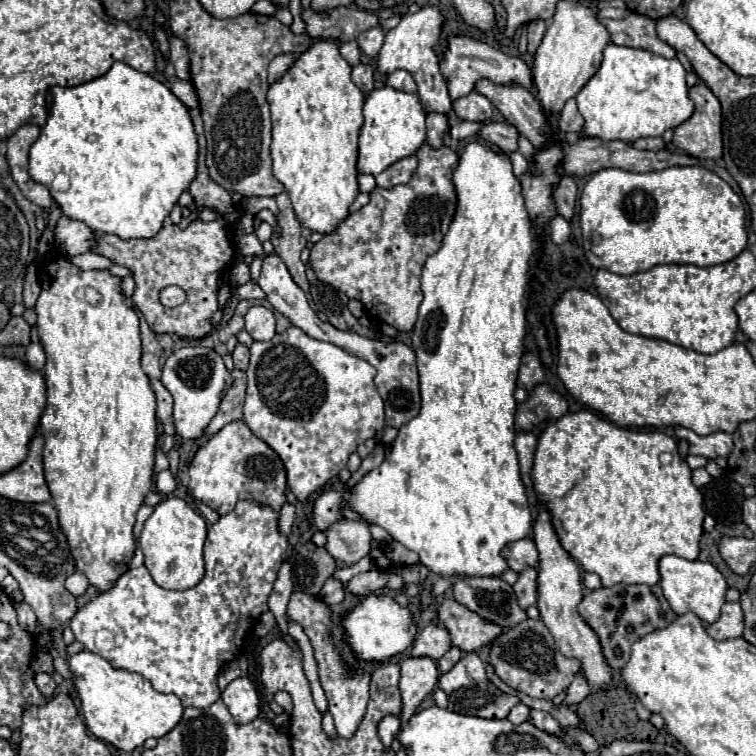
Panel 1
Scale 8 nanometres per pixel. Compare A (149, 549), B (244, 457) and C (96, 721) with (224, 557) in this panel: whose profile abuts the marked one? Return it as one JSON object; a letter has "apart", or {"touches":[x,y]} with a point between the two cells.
{"A":{"touches":[185,588]},"B":{"touches":[252,502]},"C":{"touches":[138,674]}}

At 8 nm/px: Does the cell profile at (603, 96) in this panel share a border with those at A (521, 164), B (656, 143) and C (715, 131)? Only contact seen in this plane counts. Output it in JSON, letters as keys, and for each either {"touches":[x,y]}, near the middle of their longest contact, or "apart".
{"A":"apart","B":{"touches":[646,137]},"C":{"touches":[692,111]}}

